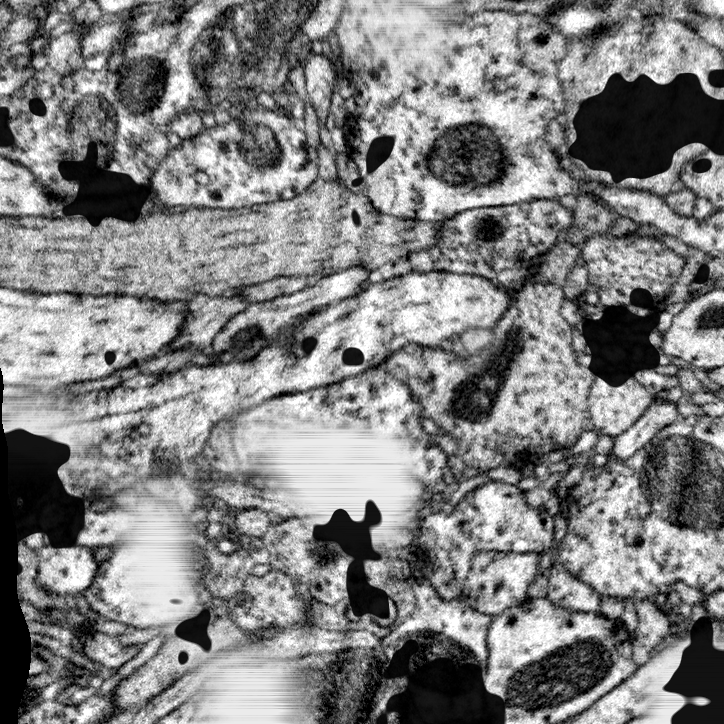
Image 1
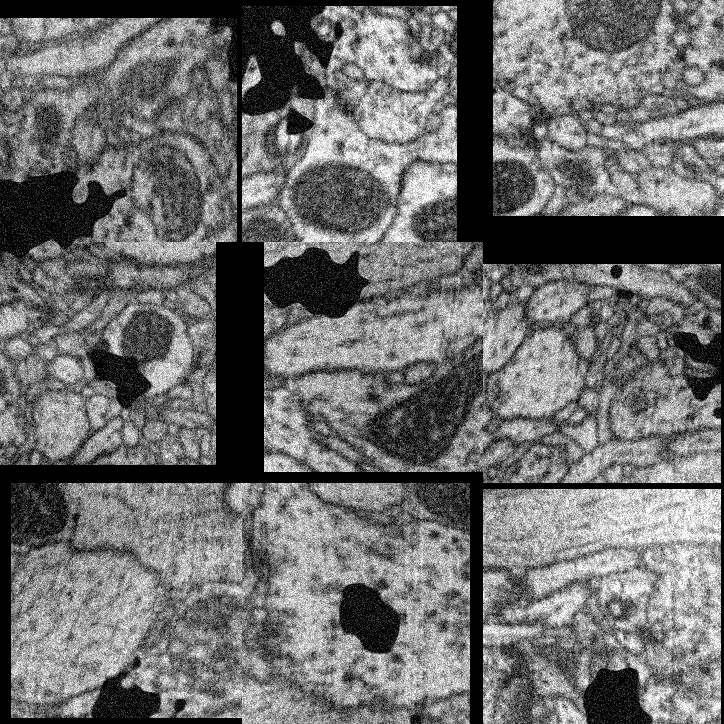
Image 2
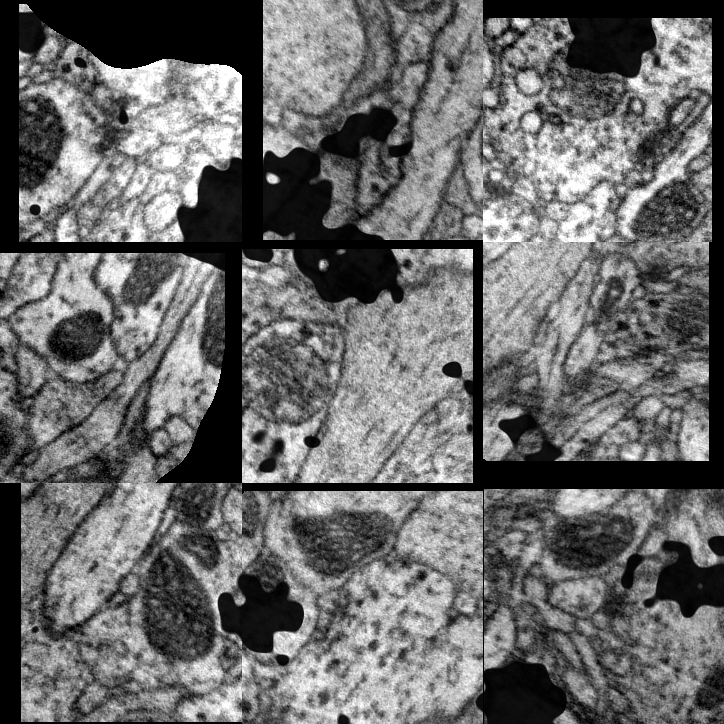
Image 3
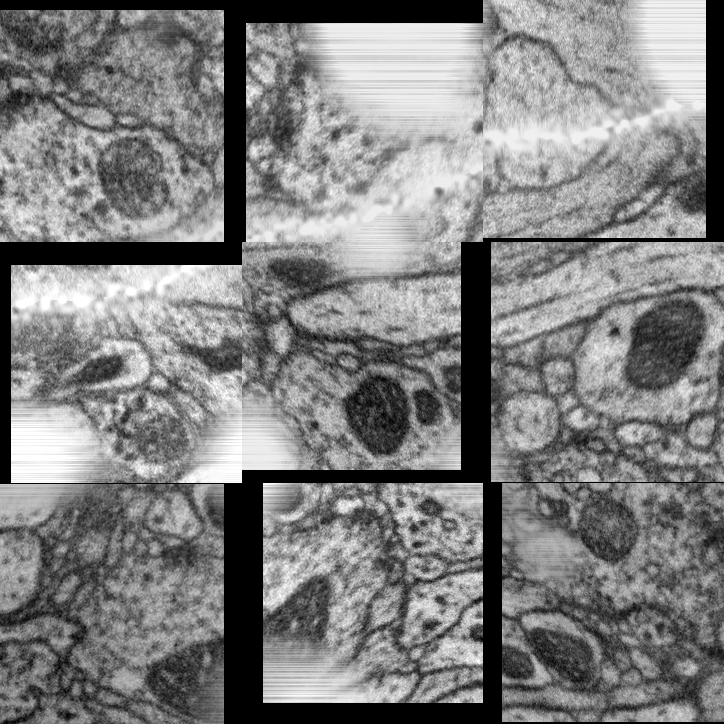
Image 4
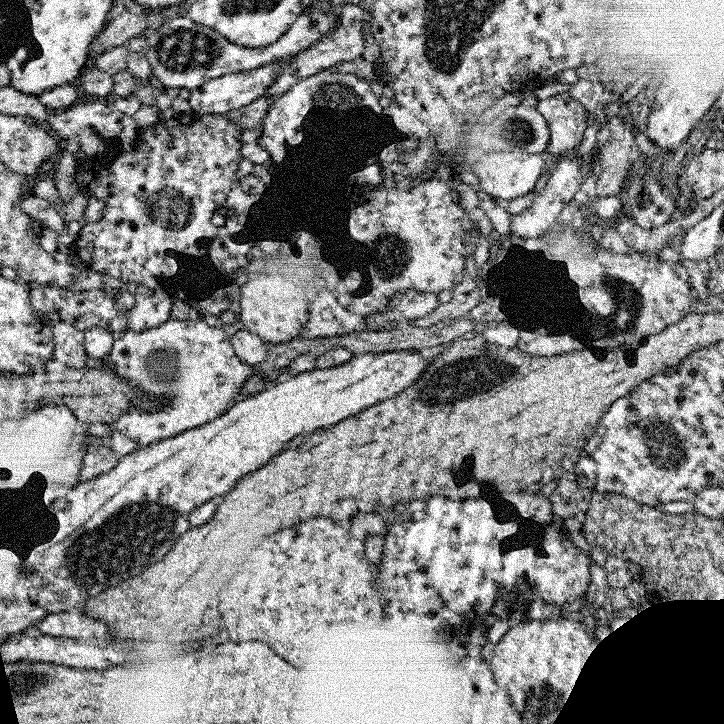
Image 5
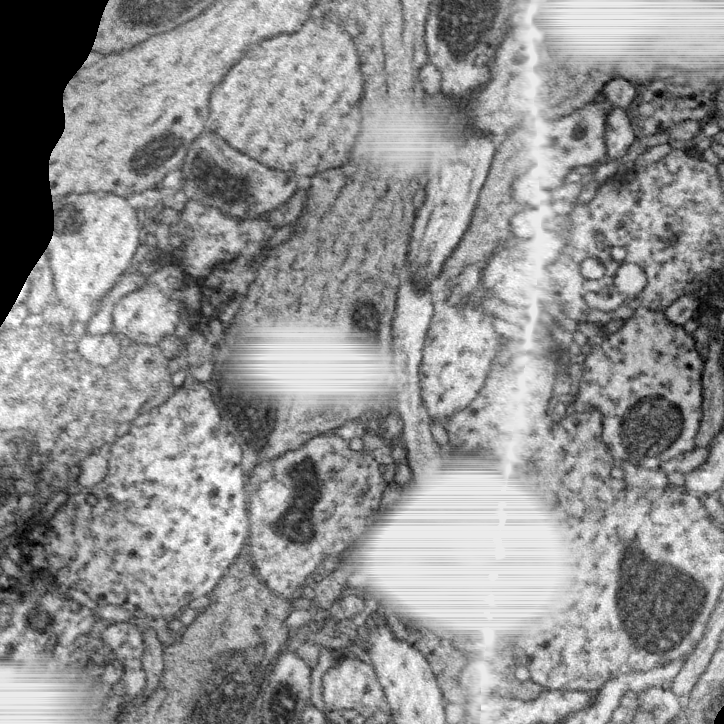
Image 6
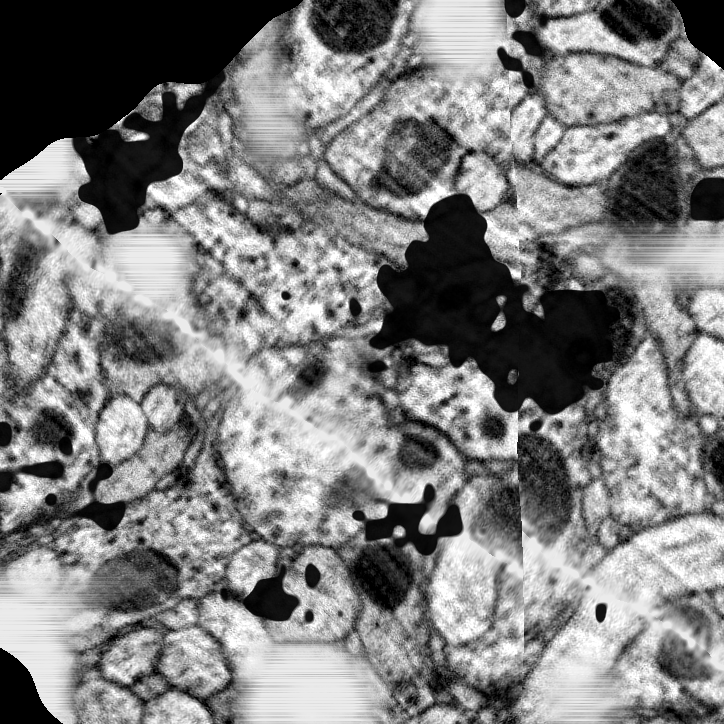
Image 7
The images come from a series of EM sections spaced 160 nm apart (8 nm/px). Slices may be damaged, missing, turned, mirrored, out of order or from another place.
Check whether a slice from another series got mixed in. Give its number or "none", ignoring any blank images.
7

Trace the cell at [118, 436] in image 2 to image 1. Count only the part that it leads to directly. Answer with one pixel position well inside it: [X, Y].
[662, 414]

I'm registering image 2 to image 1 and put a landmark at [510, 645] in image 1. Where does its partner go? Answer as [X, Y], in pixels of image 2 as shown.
[414, 181]

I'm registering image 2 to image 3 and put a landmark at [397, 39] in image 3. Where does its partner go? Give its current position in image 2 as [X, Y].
[145, 682]

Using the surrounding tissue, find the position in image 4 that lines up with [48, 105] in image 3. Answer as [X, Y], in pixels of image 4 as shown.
[706, 326]

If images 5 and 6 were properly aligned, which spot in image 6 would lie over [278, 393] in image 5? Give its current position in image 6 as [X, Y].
[469, 218]

